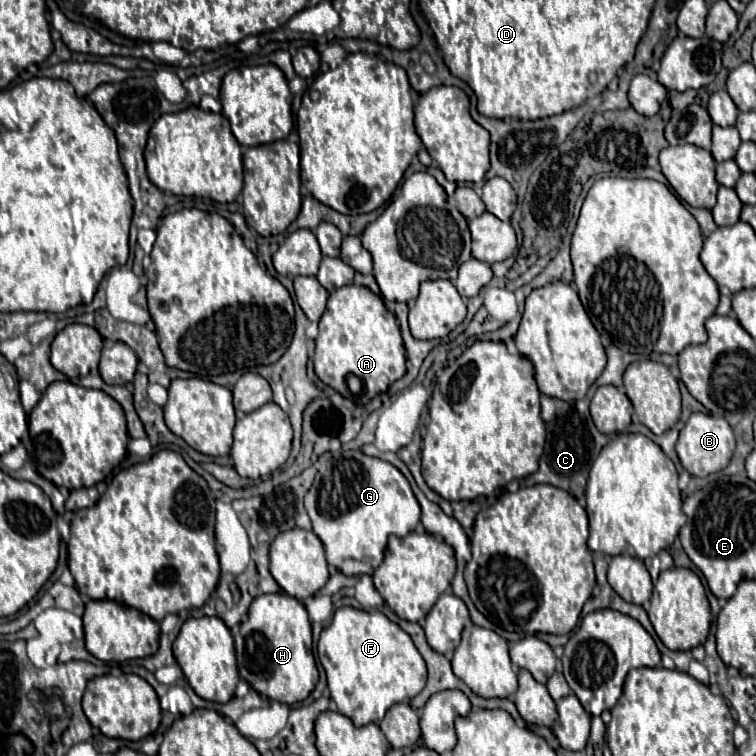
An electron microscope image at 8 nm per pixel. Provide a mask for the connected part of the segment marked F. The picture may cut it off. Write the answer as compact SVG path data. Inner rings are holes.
M337 609L331 625L319 637L317 653L327 673L331 699L337 703L339 713L349 717L355 727L381 721L391 705L413 699L427 681L425 661L411 637L379 611Z

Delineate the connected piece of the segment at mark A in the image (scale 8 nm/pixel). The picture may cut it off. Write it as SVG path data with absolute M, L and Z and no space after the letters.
M345 285L329 295L327 309L319 321L319 335L315 339L315 355L313 355L315 373L325 385L333 387L337 393L351 399L357 405L367 405L373 397L385 393L391 383L395 383L405 375L405 361L407 361L405 347L397 319L383 305L383 299L379 295L361 285Z

